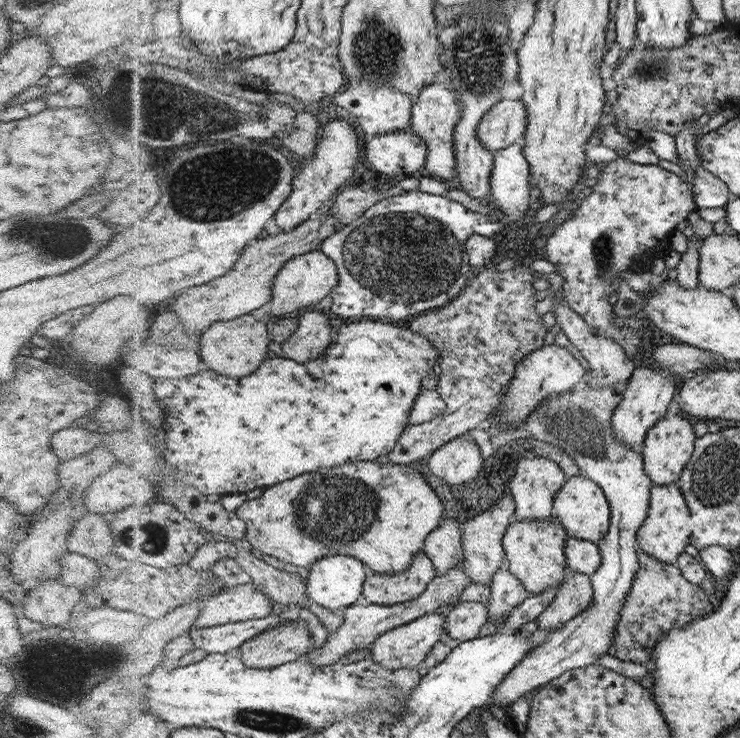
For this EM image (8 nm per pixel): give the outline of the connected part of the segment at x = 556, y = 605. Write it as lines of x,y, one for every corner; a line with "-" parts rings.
566,568
565,578
556,587
555,597
536,618
538,631
554,633
586,611
594,602
594,586
587,574

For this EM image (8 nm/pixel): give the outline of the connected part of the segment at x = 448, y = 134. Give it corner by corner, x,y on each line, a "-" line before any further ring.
444,82
427,84
414,101
411,124
413,131
427,144
427,161
424,167
430,176
447,182
454,178
458,162
455,160
453,132
461,117
458,95
444,87

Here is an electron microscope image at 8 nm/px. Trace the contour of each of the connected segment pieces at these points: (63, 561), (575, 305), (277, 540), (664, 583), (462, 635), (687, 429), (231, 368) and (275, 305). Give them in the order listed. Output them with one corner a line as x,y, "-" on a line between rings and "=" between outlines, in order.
67,551
58,561
59,580
63,585
86,588
87,582
100,577
97,561
82,554
=
620,157
612,164
602,164
598,168
600,175
597,177
596,185
592,187
592,194
583,198
576,210
573,210
567,218
568,220
562,226
558,226
552,232
552,236
546,240
546,259
556,264
560,270
559,273
566,279
563,284
563,295
567,300
565,305
582,316
600,336
611,338
623,345
627,355
633,360
634,354
640,350
638,331
626,326
626,330
620,332
618,326
610,324
610,320
614,318
614,312
612,312
612,306
608,304
608,298
622,281
615,278
616,274
627,270
635,272
648,270
652,250
664,248
664,246
668,248
666,238
672,236
674,228
680,222
687,221
690,210
694,208
694,202
692,202
688,186
676,174
658,165
634,164
=
360,461
349,462
348,464
334,468
321,468
316,472
309,472
308,474
298,476
296,479
271,486
264,491
261,497
247,500
236,511
240,515
240,518
243,518
248,523
247,534
244,536
247,545
258,548
264,554
275,556
284,562
289,562
297,566
312,568
318,560
330,554
339,555
342,553
363,560
368,565
370,571
379,572
380,574
390,574
400,573
411,566
414,562
415,554
423,550
427,536
439,527
440,521
443,519
442,512
444,512
444,506
442,506
440,498
428,485
427,481
409,465
392,464
390,462
380,464
380,462
375,461
=
638,551
638,557
639,570
627,596
627,602
624,603
623,614
616,624
614,644
609,654
623,663
648,665
660,637
672,629
688,625
697,616
712,614
714,604
710,602
702,586
698,588
685,578
677,566
666,564
644,551
=
462,601
446,613
448,642
459,644
478,637
481,628
489,620
489,610
485,603
=
670,413
670,416
660,420
647,432
647,438
641,447
641,455
644,457
644,468
647,476
657,485
665,485
676,482
683,474
684,467
690,462
694,450
694,428
690,424
690,419
684,413
=
246,315
238,319
216,321
204,332
200,352
209,368
224,376
244,378
258,371
270,356
272,344
271,322
258,320
256,316
=
322,250
310,252
308,254
289,260
283,271
278,275
270,313
274,320
282,318
286,314
296,312
301,308
304,311
319,305
326,296
330,296
332,291
340,284
339,264

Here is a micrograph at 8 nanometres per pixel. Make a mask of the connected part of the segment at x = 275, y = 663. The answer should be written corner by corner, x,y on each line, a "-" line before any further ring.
294,615
286,624
246,643
241,648
244,662
248,668
278,668
308,656
315,644
308,626
308,620

